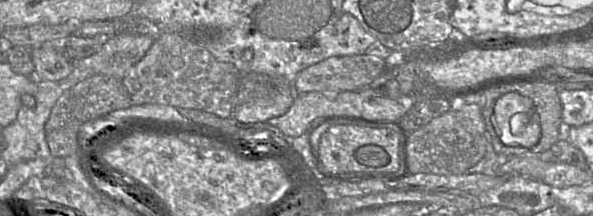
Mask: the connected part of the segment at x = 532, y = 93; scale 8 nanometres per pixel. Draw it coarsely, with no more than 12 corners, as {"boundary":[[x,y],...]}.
{"boundary":[[543,81],[500,85],[499,97],[519,93],[533,102],[547,153],[563,137],[558,87]]}

